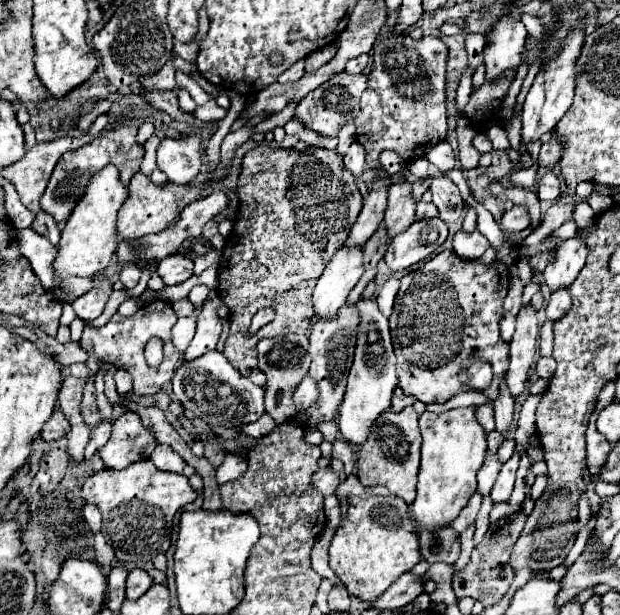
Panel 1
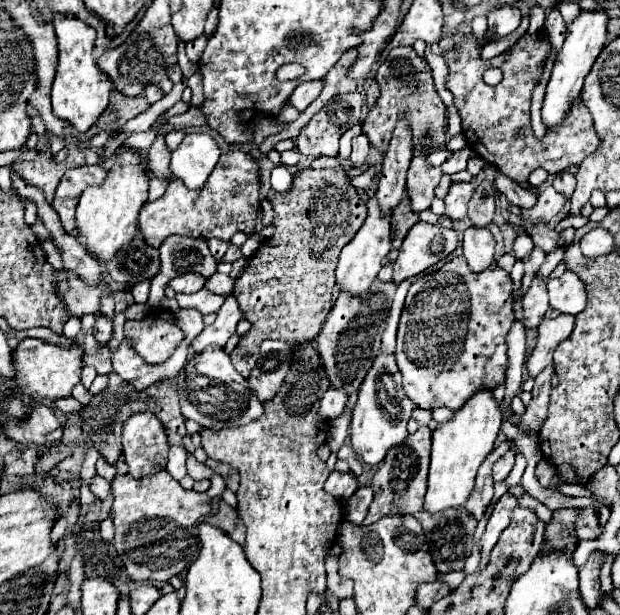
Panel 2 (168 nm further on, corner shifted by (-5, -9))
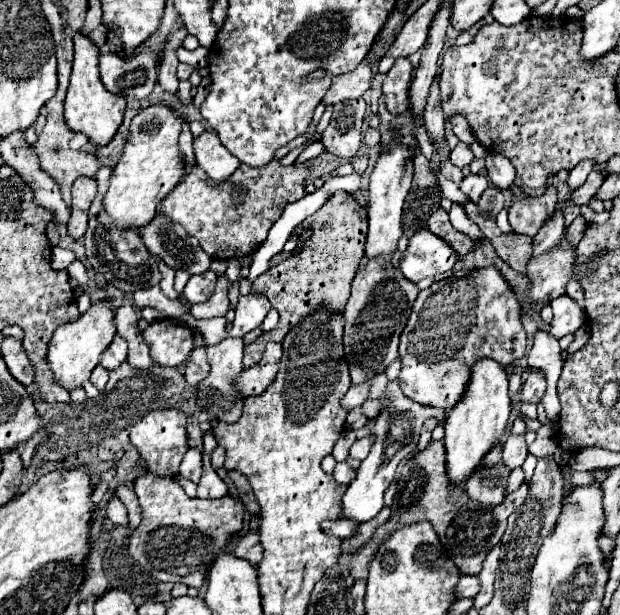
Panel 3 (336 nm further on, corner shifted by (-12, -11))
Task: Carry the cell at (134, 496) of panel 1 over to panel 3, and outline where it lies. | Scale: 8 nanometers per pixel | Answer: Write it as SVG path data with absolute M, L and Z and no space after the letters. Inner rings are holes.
M150 472L134 480L134 492L140 502L142 522L130 534L130 556L160 582L184 582L186 586L200 588L212 560L224 550L230 534L242 528L244 504L230 496L216 500L190 498L176 478L160 478Z

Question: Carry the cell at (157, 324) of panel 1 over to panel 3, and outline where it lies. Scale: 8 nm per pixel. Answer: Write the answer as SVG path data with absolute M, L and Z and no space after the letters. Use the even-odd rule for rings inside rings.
M170 318L152 322L142 336L150 346L154 362L160 366L180 366L196 346L194 332Z

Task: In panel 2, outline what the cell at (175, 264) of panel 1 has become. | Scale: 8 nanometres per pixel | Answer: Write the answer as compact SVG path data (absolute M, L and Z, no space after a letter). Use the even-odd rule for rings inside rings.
M189 272L189 274L183 274L183 276L177 276L173 278L171 282L171 288L175 292L183 292L183 294L193 294L193 292L199 292L205 284L205 278L201 274L195 274L195 272Z

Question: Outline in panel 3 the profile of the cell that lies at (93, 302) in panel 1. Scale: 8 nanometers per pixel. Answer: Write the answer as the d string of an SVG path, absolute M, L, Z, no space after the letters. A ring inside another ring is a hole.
M116 334L114 340L110 342L110 346L102 352L100 364L102 364L106 370L114 370L114 368L118 368L118 366L126 360L126 352L128 352L126 340Z

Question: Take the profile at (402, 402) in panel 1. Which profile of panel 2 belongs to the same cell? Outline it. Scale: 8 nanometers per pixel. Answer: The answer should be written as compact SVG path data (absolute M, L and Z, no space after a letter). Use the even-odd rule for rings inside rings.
M415 408L415 410L413 410L413 416L411 416L409 424L407 424L407 430L409 430L409 434L415 434L415 432L417 432L417 428L427 426L429 422L431 422L431 412L429 412L429 410Z

